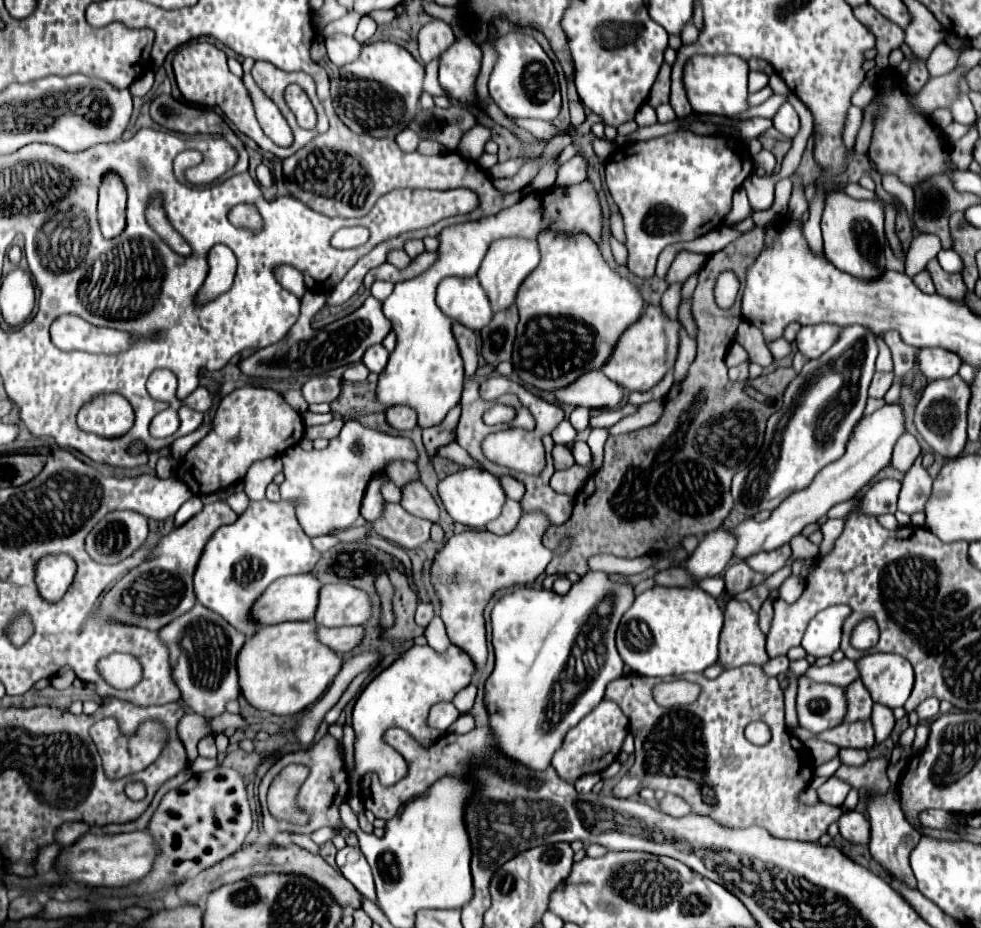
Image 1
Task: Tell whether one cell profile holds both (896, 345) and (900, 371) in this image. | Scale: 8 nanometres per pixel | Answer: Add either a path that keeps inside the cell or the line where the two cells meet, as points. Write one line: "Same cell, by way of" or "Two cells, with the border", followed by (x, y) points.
Same cell, by way of (896, 358)

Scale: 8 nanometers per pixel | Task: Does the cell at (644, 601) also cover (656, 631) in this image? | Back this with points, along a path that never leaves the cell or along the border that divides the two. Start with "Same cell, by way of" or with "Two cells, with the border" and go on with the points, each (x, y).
Same cell, by way of (650, 616)

